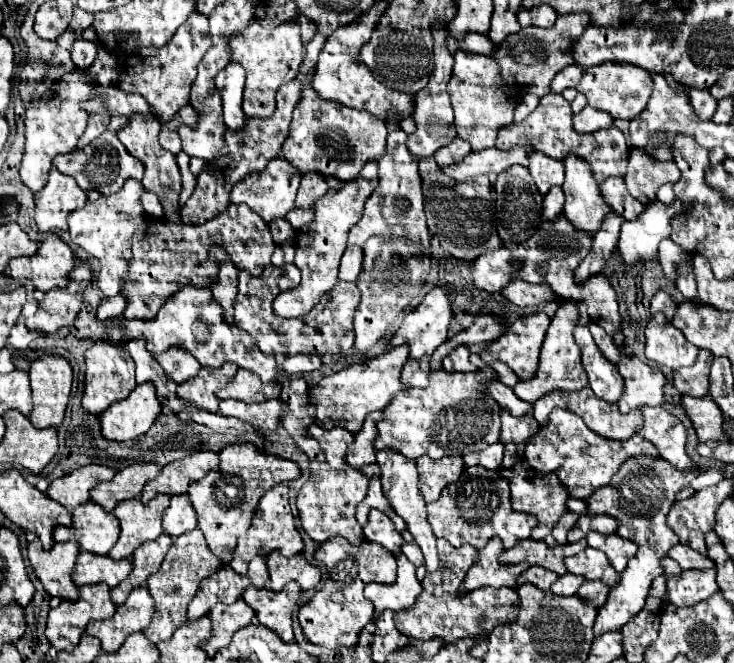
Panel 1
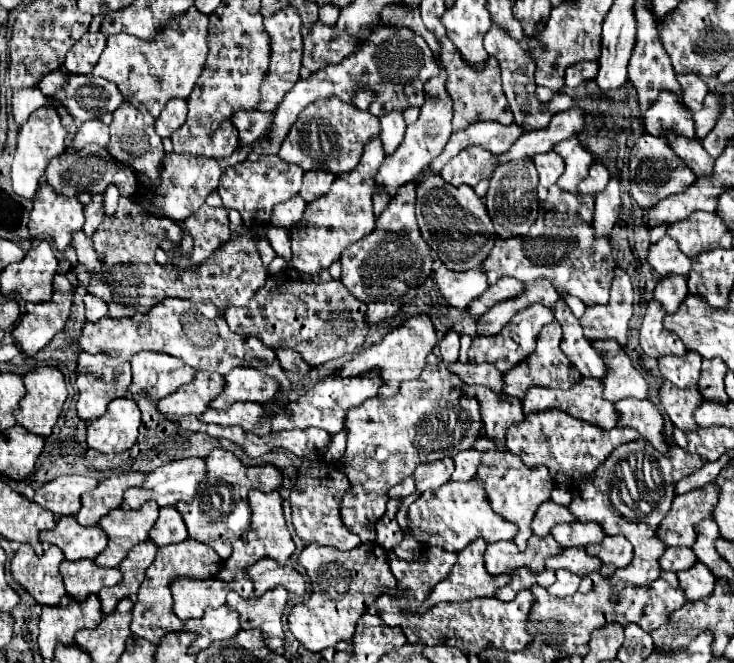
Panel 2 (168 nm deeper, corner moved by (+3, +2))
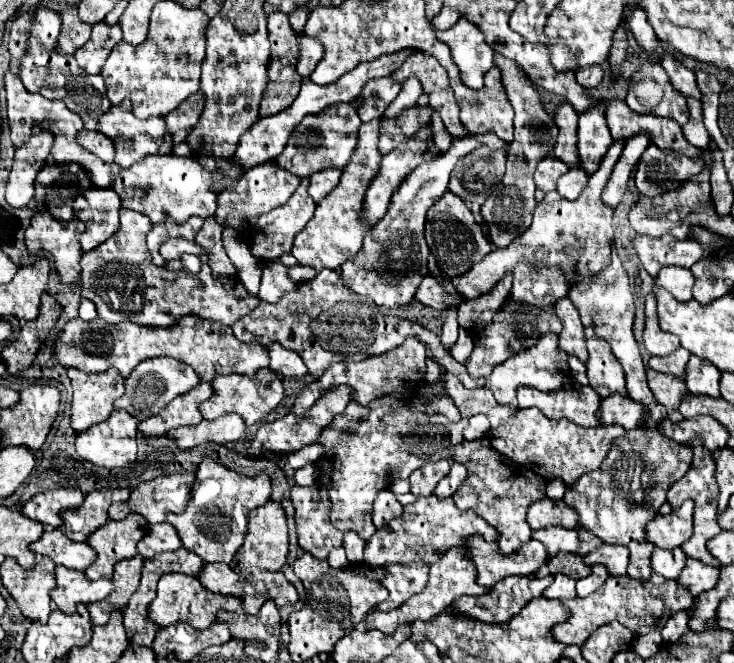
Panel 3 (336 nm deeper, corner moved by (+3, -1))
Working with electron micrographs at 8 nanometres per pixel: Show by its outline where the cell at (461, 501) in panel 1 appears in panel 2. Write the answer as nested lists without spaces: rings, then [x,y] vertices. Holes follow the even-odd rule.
[[[470,479],[468,483],[448,481],[440,489],[428,489],[428,493],[422,493],[410,507],[408,507],[408,531],[418,539],[418,543],[424,547],[438,545],[446,551],[462,551],[466,545],[470,545],[476,539],[484,539],[486,543],[512,539],[516,535],[516,525],[498,517],[488,501],[484,487]]]

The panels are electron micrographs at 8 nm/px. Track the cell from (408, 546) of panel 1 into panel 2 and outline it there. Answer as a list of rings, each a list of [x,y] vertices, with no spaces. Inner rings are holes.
[[[388,499],[388,509],[386,509],[384,517],[380,517],[376,523],[376,543],[382,545],[386,551],[394,549],[404,539],[404,531],[400,529],[400,525],[396,521],[400,503],[402,503],[402,499]]]

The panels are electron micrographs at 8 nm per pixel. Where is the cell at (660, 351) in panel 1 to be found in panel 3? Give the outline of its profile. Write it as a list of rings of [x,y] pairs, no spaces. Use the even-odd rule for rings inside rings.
[[[646,296],[646,328],[644,328],[644,346],[652,356],[666,356],[680,348],[680,340],[676,336],[664,332],[658,326],[658,312],[656,312],[656,296]]]

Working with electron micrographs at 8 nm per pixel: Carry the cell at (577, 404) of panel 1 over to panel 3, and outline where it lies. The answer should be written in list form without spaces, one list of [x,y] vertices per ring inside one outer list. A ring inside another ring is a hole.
[[[572,386],[560,388],[560,392],[540,392],[536,388],[520,388],[518,408],[536,406],[544,416],[552,420],[568,418],[580,426],[600,426],[596,412],[600,410],[600,394],[592,386]]]

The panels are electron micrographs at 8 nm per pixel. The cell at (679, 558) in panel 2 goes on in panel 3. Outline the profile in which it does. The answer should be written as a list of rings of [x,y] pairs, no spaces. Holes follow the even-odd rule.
[[[656,548],[652,554],[652,570],[664,578],[676,580],[686,564],[682,548]]]

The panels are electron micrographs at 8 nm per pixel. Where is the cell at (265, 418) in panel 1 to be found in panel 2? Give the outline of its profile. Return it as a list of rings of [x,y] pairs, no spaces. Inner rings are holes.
[[[236,403],[230,405],[224,411],[216,411],[216,409],[206,409],[206,413],[202,413],[198,419],[204,423],[216,423],[216,425],[238,425],[244,431],[250,431],[254,427],[254,423],[262,417],[264,407],[256,405],[256,403]]]

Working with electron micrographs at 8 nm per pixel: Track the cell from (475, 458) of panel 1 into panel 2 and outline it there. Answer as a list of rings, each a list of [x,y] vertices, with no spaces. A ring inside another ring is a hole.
[[[474,449],[460,451],[454,457],[454,465],[456,465],[456,469],[452,473],[452,479],[454,481],[470,481],[476,475],[476,469],[480,465],[480,453]]]

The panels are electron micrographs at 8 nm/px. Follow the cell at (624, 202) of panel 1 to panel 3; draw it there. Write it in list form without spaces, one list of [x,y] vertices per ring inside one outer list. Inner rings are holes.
[[[572,168],[558,180],[558,194],[566,200],[576,200],[586,188],[590,174],[584,168]]]

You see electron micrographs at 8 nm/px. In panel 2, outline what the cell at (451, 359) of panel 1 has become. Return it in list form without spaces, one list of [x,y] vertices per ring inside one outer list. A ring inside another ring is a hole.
[[[448,331],[444,339],[438,343],[440,345],[440,357],[446,365],[458,361],[458,347],[460,347],[460,335],[456,331]]]

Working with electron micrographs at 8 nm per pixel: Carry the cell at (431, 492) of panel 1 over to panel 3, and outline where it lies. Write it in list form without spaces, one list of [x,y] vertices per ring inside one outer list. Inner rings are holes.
[[[438,460],[438,462],[432,462],[432,464],[424,464],[416,472],[412,472],[412,476],[410,476],[412,492],[416,496],[432,494],[436,490],[438,482],[444,476],[448,476],[448,472],[450,472],[450,462],[448,460]]]

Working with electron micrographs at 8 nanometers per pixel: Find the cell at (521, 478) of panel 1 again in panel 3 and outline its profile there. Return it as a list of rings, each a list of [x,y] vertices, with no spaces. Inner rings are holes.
[[[488,438],[464,442],[460,448],[456,448],[456,456],[452,456],[452,460],[468,468],[468,478],[464,480],[464,484],[460,484],[460,488],[454,494],[456,506],[460,510],[472,508],[488,524],[492,524],[500,532],[498,546],[506,554],[512,554],[522,544],[530,542],[532,530],[528,528],[526,512],[530,504],[546,496],[546,480],[528,468],[512,464],[512,460],[508,460],[488,444]]]

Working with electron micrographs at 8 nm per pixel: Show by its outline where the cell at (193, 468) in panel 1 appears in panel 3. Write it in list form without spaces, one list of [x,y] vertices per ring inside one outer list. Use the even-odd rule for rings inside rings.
[[[194,472],[160,476],[136,486],[126,504],[130,512],[142,514],[150,524],[158,524],[166,520],[168,512],[184,514],[194,482]]]

